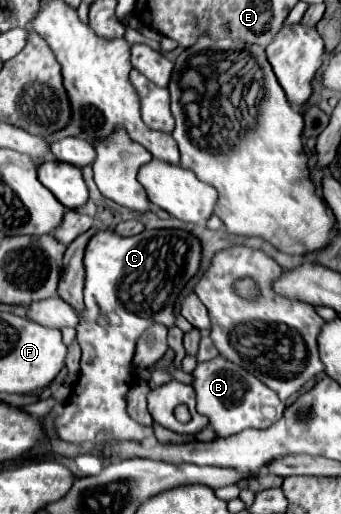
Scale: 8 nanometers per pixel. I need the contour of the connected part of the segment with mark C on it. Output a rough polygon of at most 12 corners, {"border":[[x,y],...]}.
{"border":[[180,229],[92,235],[68,443],[142,441],[136,339],[174,325],[200,267]]}

